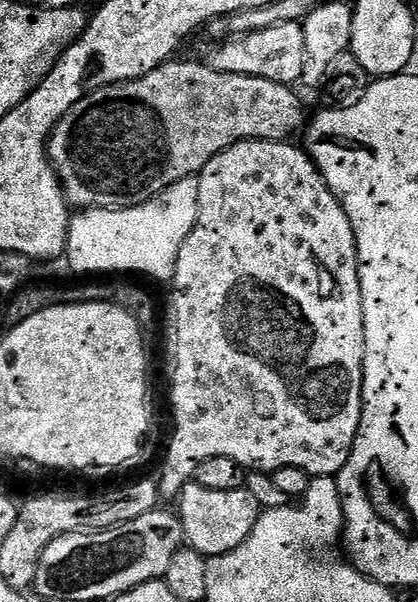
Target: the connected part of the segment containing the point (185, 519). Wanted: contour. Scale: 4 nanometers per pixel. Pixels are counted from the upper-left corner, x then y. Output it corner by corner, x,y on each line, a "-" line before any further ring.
191,482
181,494
181,504
180,519
185,543
207,558
223,556
236,550
236,546
248,538
260,515
258,502
247,488
217,492
208,490
200,483

